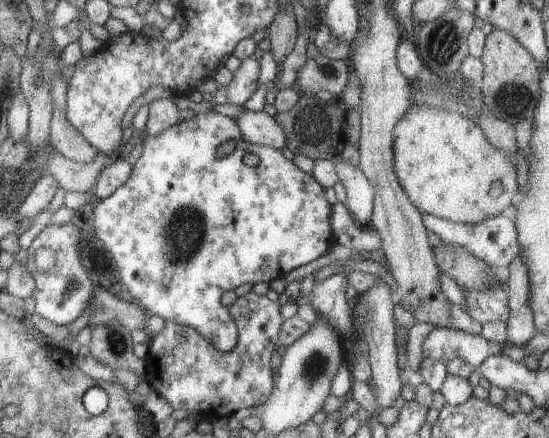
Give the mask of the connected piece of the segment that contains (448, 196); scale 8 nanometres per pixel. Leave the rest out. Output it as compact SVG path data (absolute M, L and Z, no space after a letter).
M410 105L402 119L398 119L398 125L394 127L394 171L402 189L422 213L456 223L475 224L504 214L505 209L516 203L519 195L515 160L506 157L504 151L498 151L486 139L480 125L462 115L452 115L448 106L438 109L428 105Z

